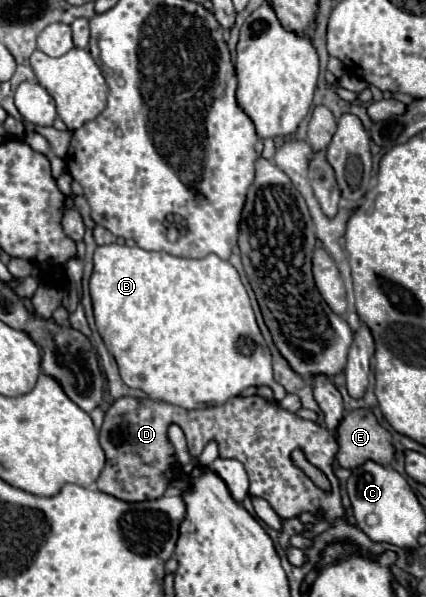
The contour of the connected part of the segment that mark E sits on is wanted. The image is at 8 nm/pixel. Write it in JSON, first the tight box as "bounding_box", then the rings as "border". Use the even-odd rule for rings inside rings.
{"bounding_box":[337,410,395,468],"border":[[[353,410],[345,414],[337,428],[337,462],[343,468],[357,468],[365,464],[365,460],[387,466],[395,458],[393,444],[389,452],[389,438],[389,432],[377,422],[377,418],[373,420],[371,410]]]}

